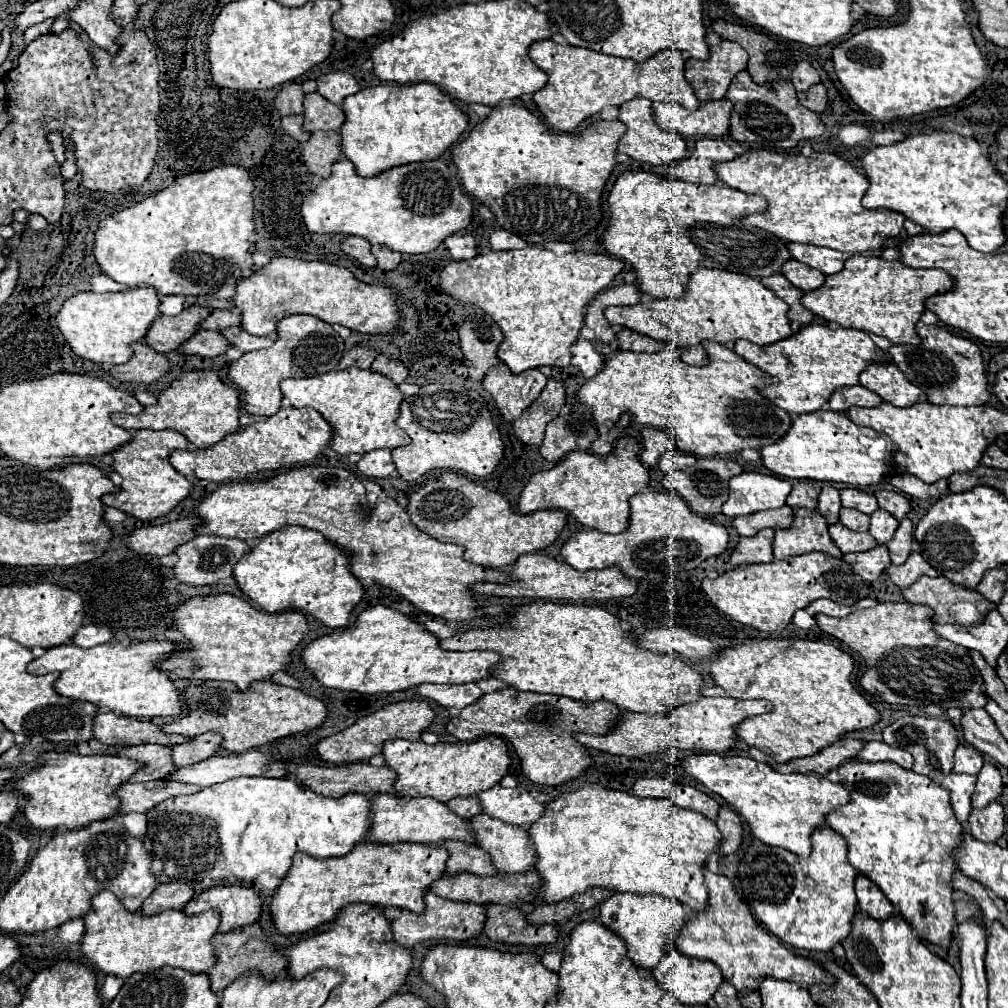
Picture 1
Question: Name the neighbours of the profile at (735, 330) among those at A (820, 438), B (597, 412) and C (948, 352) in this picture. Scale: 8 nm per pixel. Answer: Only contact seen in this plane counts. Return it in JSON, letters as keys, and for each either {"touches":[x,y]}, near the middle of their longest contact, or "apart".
{"A":"apart","B":{"touches":[713,341]},"C":"apart"}

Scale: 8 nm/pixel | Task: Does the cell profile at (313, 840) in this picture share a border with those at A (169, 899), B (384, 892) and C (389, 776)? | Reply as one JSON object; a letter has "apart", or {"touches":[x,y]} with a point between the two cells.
{"A":{"touches":[183,883]},"B":{"touches":[319,857]},"C":{"touches":[323,794]}}

